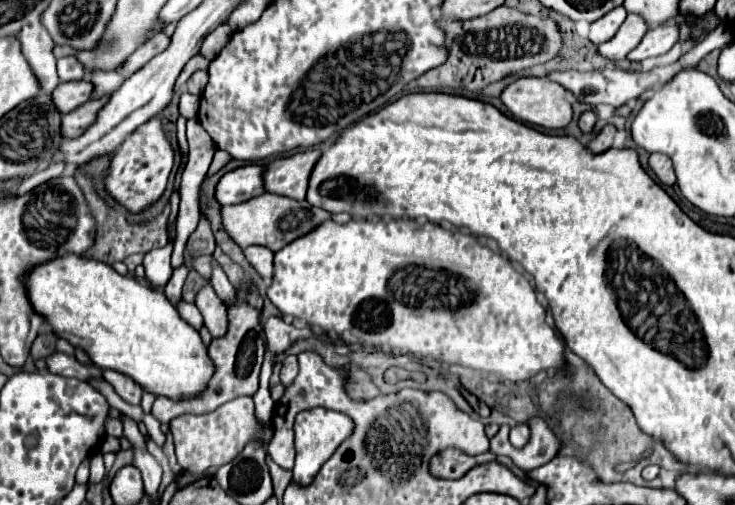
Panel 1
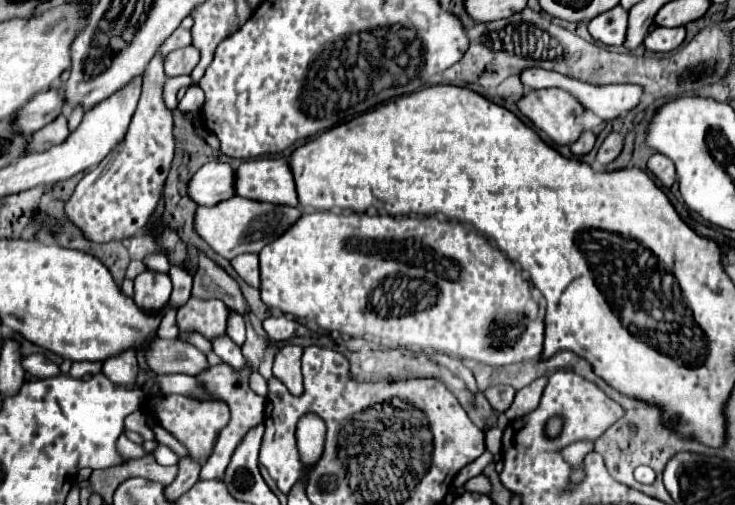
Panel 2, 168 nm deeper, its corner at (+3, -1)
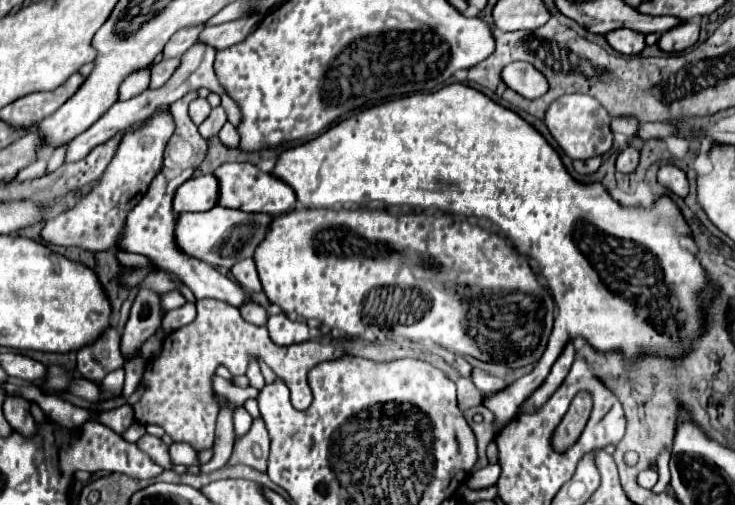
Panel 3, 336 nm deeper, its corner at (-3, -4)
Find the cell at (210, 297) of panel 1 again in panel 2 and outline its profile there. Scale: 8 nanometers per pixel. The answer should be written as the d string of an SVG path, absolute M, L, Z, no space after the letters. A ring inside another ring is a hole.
M220 337L220 339L212 341L212 347L214 347L214 353L216 353L226 365L230 365L236 373L240 373L240 371L244 369L246 359L244 359L240 347L238 347L230 337L224 337L224 339Z

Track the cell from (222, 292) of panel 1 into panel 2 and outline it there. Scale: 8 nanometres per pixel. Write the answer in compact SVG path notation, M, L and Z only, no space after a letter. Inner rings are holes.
M230 313L228 319L228 337L236 343L244 343L246 341L246 327L244 327L244 319L238 313Z

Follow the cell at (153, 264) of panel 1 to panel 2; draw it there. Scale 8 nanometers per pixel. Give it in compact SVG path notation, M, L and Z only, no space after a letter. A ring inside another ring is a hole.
M144 271L134 279L134 303L152 313L160 313L172 293L170 277L156 271Z

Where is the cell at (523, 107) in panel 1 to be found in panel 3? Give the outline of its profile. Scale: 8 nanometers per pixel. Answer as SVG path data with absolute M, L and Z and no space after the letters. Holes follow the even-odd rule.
M564 94L558 100L550 104L550 108L544 114L544 124L548 126L550 134L558 142L558 146L572 158L592 158L600 156L612 146L612 132L610 132L610 116L608 112L596 102L592 96L586 94Z

